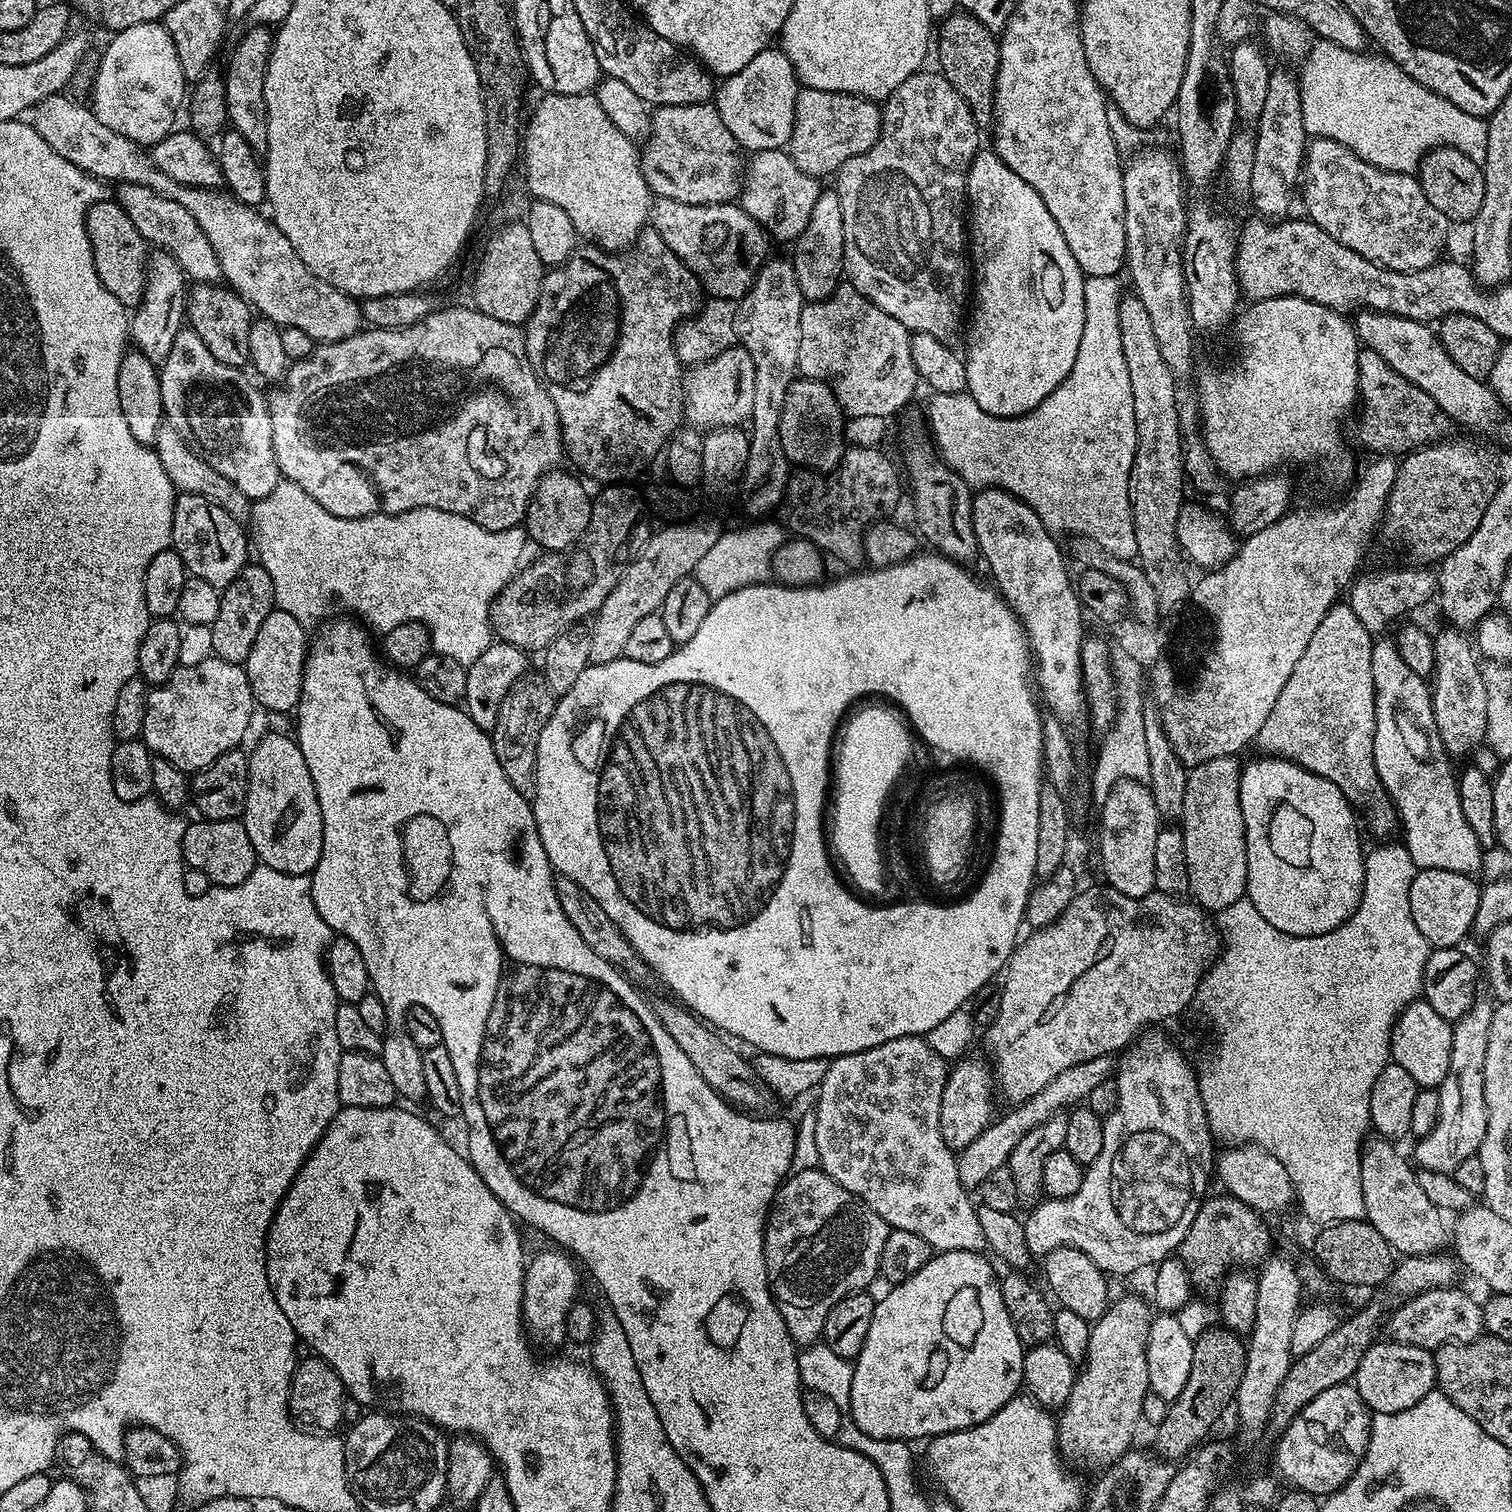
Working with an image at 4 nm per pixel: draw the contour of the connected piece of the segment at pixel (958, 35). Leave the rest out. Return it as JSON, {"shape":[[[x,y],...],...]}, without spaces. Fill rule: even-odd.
{"shape":[[[957,10],[951,16],[943,17],[941,26],[938,28],[938,40],[940,36],[940,65],[939,71],[948,79],[950,86],[962,94],[966,106],[970,106],[970,114],[974,114],[974,122],[981,126],[991,125],[996,115],[996,75],[1000,65],[1000,42],[999,39],[978,18],[968,15],[963,10]]]}

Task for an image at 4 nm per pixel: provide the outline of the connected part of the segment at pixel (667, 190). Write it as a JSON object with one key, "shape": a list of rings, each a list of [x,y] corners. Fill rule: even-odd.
{"shape":[[[715,103],[682,106],[661,104],[652,113],[652,133],[643,141],[640,165],[653,197],[670,198],[674,202],[686,202],[690,206],[731,204],[739,201],[740,192],[744,189],[746,152],[734,134],[726,130],[726,122],[722,122],[722,114],[718,114]]]}

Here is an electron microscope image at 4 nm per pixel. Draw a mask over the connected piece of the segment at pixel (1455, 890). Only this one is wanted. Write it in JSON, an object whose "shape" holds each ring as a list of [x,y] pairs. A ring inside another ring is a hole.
{"shape":[[[1429,866],[1419,869],[1414,882],[1410,882],[1410,918],[1414,918],[1414,926],[1422,930],[1422,938],[1426,938],[1432,948],[1457,947],[1459,940],[1473,931],[1481,885],[1472,880],[1475,879],[1467,872]]]}

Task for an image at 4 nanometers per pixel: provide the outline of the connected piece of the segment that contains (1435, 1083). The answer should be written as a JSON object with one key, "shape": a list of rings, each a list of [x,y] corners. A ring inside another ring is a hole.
{"shape":[[[1423,998],[1410,1001],[1401,1009],[1396,1025],[1392,1027],[1388,1047],[1391,1063],[1402,1066],[1420,1088],[1439,1089],[1450,1070],[1452,1027],[1450,1021],[1442,1018],[1442,1014]]]}

